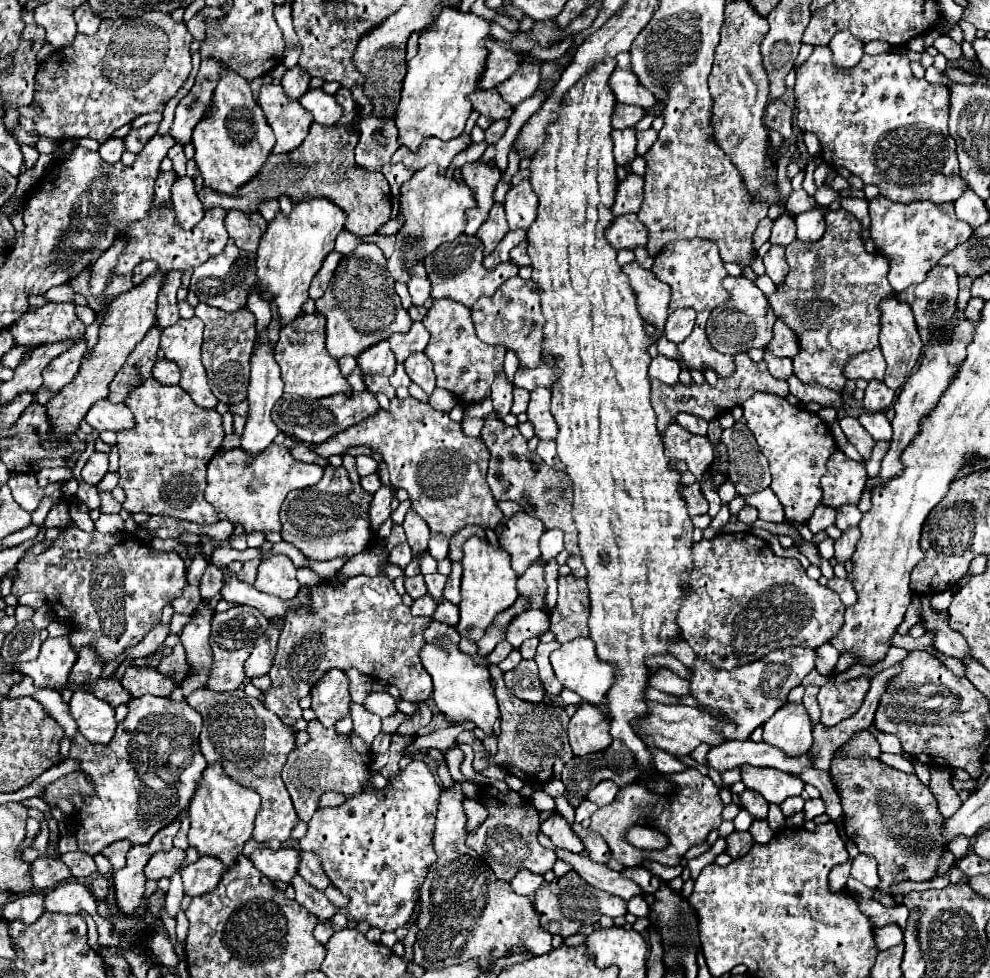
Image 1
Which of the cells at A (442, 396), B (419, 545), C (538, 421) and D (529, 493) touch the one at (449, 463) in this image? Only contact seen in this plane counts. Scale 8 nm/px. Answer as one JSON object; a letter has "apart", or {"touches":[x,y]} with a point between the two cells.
{"A":{"touches":[437,409]},"B":{"touches":[426,525]},"C":"apart","D":{"touches":[488,468]}}

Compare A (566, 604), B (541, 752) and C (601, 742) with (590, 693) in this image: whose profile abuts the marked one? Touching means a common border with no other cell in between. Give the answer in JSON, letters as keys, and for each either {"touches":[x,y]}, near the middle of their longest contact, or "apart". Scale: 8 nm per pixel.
{"A":{"touches":[575,638]},"B":"apart","C":{"touches":[590,703]}}

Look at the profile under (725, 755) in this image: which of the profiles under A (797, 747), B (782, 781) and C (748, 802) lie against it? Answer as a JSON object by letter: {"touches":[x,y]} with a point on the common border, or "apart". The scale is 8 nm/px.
{"A":{"touches":[782,750]},"B":{"touches":[770,767]},"C":"apart"}

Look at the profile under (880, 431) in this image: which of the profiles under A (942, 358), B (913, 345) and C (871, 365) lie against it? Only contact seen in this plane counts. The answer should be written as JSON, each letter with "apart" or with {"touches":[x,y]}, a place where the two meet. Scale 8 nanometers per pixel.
{"A":{"touches":[892,429]},"B":"apart","C":"apart"}

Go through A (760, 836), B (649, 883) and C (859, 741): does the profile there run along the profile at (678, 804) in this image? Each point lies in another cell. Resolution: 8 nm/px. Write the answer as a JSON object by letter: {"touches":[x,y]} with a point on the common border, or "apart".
{"A":"apart","B":{"touches":[632,866]},"C":"apart"}

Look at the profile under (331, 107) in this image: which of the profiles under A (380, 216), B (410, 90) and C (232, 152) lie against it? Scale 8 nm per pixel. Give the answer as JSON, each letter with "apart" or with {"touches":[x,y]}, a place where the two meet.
{"A":{"touches":[324,124]},"B":"apart","C":"apart"}

